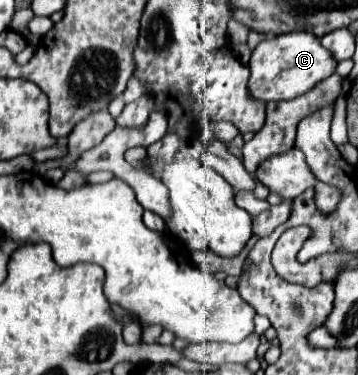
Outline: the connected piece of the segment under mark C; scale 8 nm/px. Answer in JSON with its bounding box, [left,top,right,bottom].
[249,33,337,101]

